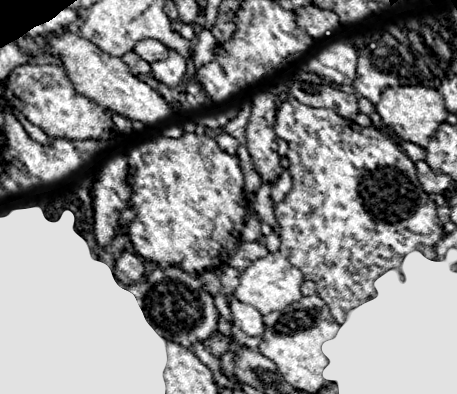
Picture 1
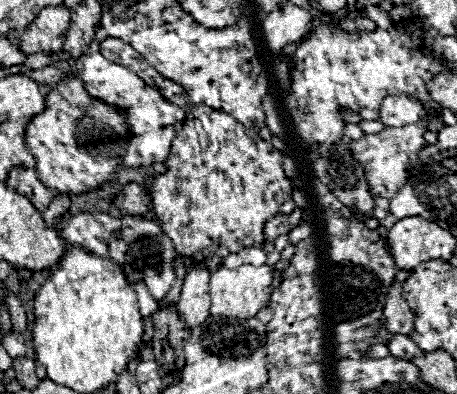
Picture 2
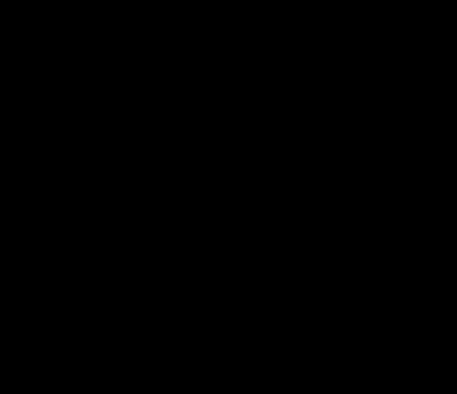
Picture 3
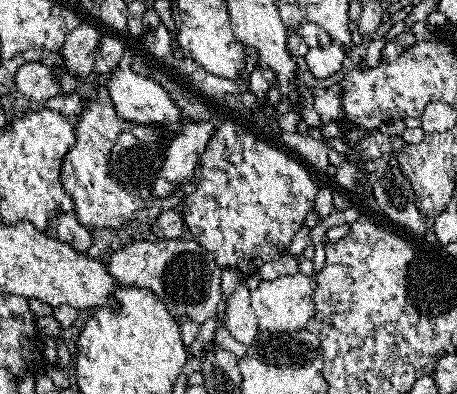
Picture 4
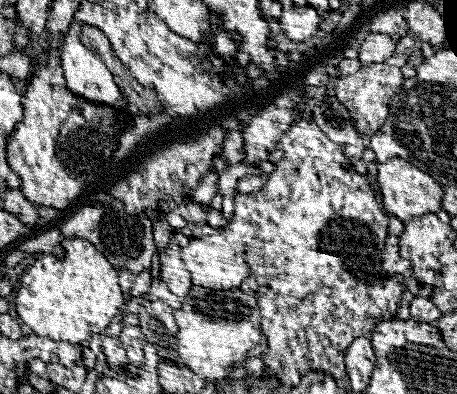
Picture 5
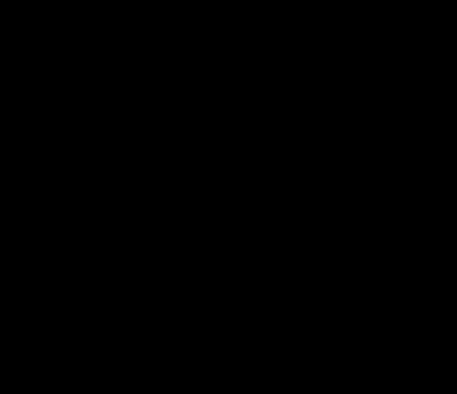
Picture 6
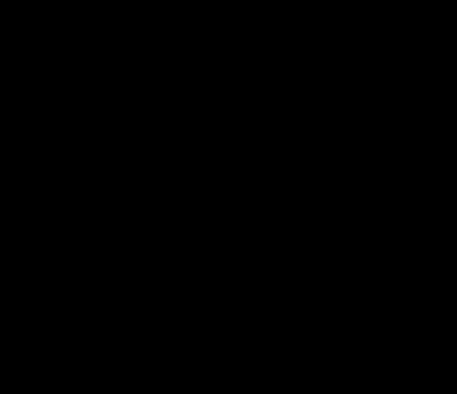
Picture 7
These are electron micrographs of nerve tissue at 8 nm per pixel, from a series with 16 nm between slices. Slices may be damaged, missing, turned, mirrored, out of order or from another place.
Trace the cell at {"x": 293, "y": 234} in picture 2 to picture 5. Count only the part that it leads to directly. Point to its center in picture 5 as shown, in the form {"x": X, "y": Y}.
{"x": 252, "y": 185}

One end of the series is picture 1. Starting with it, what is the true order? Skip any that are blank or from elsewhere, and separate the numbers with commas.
1, 5, 4, 2

